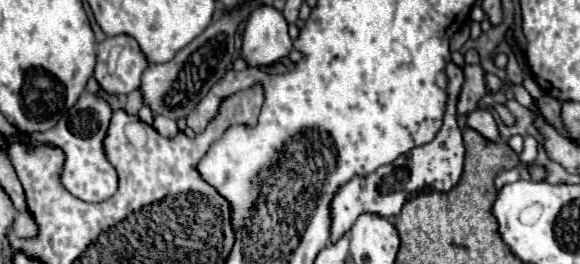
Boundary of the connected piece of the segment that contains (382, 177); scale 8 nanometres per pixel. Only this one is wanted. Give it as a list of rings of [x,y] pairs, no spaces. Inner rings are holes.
[[[448,63],[446,67],[446,77],[448,77],[448,89],[446,89],[446,115],[442,121],[442,127],[438,135],[422,145],[414,147],[406,155],[400,155],[396,161],[376,169],[374,173],[366,177],[354,177],[346,185],[342,185],[336,193],[334,199],[330,201],[330,219],[332,219],[332,231],[330,231],[330,243],[336,243],[350,231],[350,227],[356,223],[358,215],[372,213],[372,215],[382,215],[384,219],[392,219],[400,213],[402,209],[402,199],[408,199],[408,193],[430,185],[436,191],[450,191],[460,175],[462,175],[462,163],[464,163],[464,145],[462,145],[462,133],[456,123],[456,101],[458,93],[462,87],[462,69],[456,67],[454,63]]]

